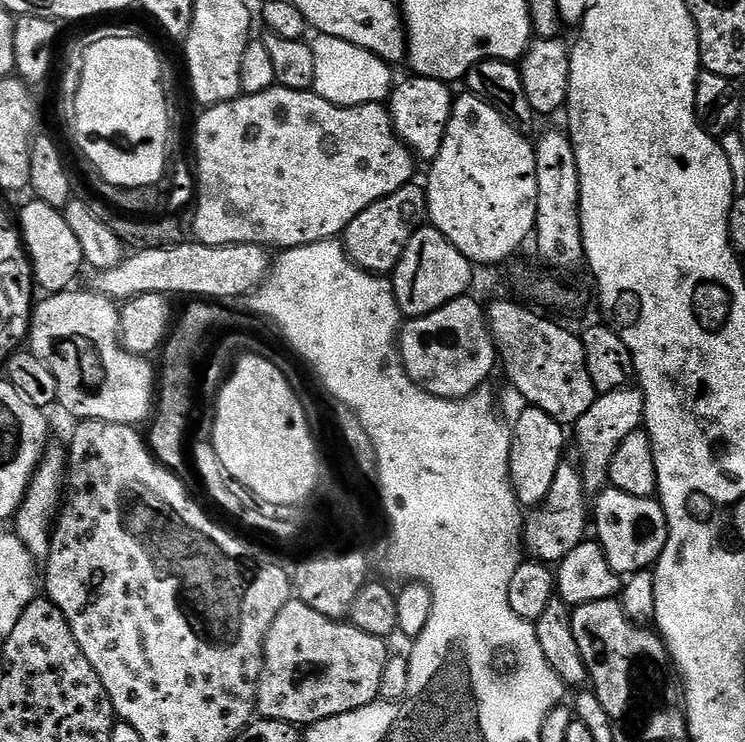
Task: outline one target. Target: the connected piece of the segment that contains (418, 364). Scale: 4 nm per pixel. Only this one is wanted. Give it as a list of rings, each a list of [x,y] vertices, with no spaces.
[[[468,294],[462,295],[430,314],[409,319],[400,329],[398,347],[404,371],[419,388],[443,400],[465,400],[470,393],[485,387],[489,383],[488,375],[492,367],[498,364],[496,343],[492,340],[492,329],[488,327],[485,309],[482,304],[480,308],[479,302],[470,297]]]

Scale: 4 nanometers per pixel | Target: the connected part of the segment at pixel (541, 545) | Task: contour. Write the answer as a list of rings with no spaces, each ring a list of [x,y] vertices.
[[[562,462],[558,466],[558,474],[554,478],[554,486],[550,486],[550,494],[546,494],[541,507],[531,513],[532,516],[522,524],[522,548],[528,552],[533,561],[549,566],[559,565],[561,560],[574,550],[574,546],[585,543],[584,527],[590,524],[590,504],[584,501],[586,489],[580,477],[580,469],[575,463]]]

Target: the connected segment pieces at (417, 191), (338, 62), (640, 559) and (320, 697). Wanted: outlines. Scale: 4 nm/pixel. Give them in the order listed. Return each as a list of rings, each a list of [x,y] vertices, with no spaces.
[[[413,182],[394,190],[386,198],[366,206],[350,226],[342,233],[342,243],[348,257],[354,261],[357,268],[373,274],[391,274],[395,272],[398,262],[404,253],[406,242],[425,223],[428,214],[428,197],[425,189]]]
[[[317,35],[315,39],[311,46],[314,50],[314,91],[317,96],[340,108],[378,104],[391,97],[393,69],[385,60],[370,54],[370,50],[362,50],[362,46],[354,46],[354,42],[342,42],[342,38]]]
[[[608,486],[595,497],[595,500],[594,540],[606,554],[606,562],[610,562],[610,566],[618,574],[651,569],[668,541],[668,519],[659,499],[650,496],[638,498],[634,494],[626,494]]]
[[[295,598],[288,601],[274,618],[264,643],[264,669],[256,688],[256,712],[265,720],[281,720],[297,726],[311,726],[319,720],[334,718],[367,704],[377,703],[382,682],[382,666],[386,666],[390,649],[374,634],[358,630],[351,622],[331,620],[318,610],[310,610]]]

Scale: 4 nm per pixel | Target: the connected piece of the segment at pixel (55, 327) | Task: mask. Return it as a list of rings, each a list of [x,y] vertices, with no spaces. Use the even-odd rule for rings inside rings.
[[[65,290],[45,295],[44,301],[32,310],[30,325],[30,350],[41,356],[50,366],[58,382],[56,399],[77,421],[101,420],[107,424],[130,424],[140,426],[154,411],[154,393],[158,387],[158,376],[143,356],[126,351],[120,343],[120,308],[108,297],[95,290],[76,292]]]

